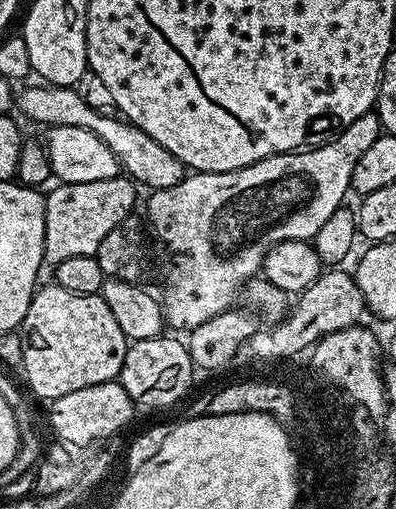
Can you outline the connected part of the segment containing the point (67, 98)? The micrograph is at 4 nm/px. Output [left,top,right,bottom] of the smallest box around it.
[16,84,188,191]

